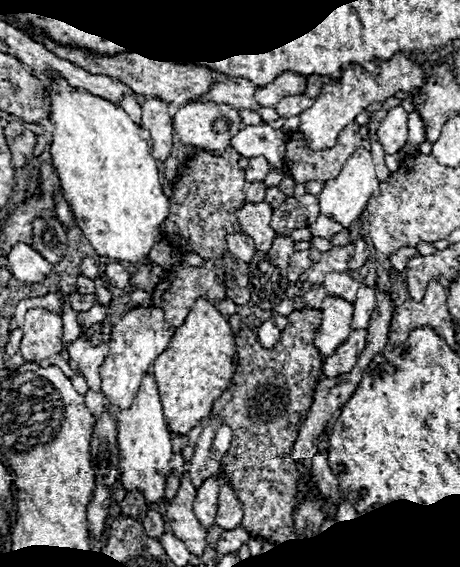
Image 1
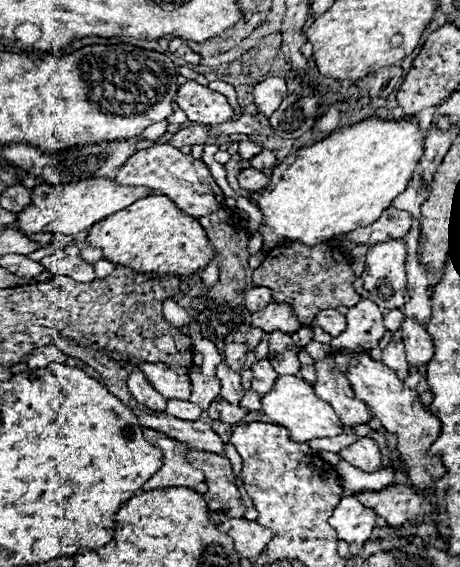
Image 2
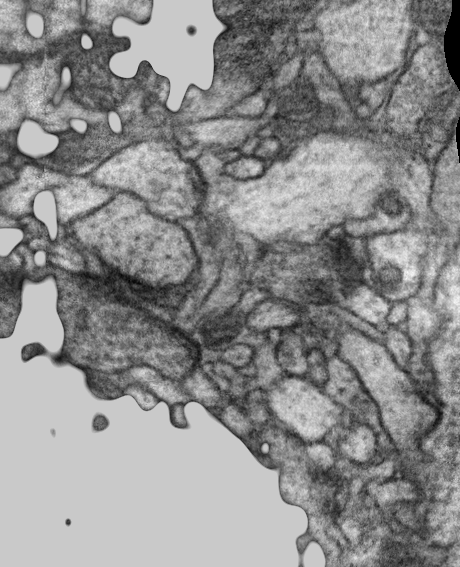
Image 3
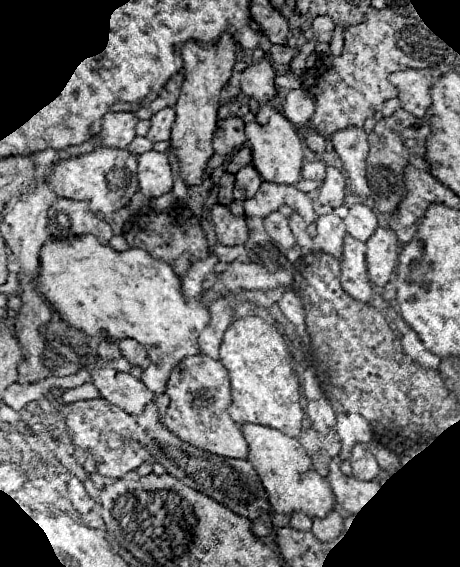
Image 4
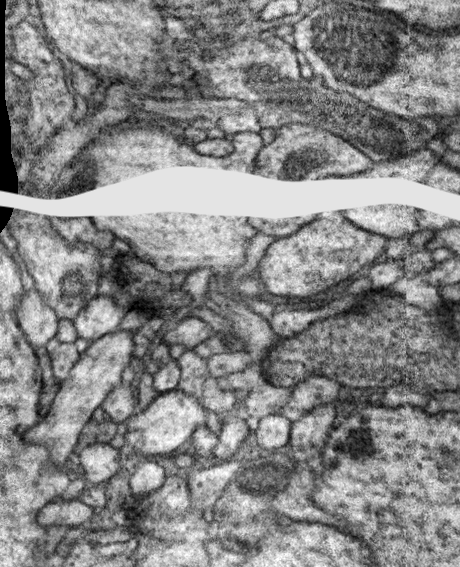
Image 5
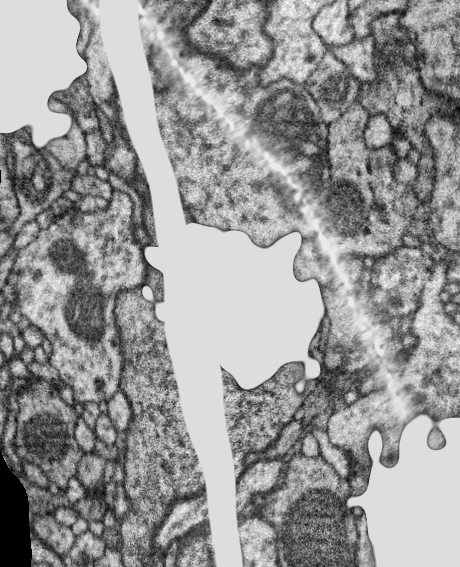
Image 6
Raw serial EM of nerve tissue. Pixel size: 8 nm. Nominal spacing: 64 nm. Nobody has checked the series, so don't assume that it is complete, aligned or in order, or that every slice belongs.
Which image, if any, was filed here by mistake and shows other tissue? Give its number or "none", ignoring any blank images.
6

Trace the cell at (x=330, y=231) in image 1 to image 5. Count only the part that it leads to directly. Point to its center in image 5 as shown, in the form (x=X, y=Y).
(x=194, y=379)

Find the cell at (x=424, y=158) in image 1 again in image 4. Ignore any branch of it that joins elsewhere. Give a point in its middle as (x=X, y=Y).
(x=347, y=89)

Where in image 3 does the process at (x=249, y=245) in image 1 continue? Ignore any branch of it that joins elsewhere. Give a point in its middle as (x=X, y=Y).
(x=252, y=296)

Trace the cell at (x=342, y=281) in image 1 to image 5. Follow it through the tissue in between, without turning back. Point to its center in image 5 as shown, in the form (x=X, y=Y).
(x=264, y=399)

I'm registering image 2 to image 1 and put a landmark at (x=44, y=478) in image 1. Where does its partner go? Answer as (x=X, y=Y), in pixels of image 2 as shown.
(x=52, y=90)

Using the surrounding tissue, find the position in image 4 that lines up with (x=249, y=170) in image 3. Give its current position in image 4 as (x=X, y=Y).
(x=134, y=349)

